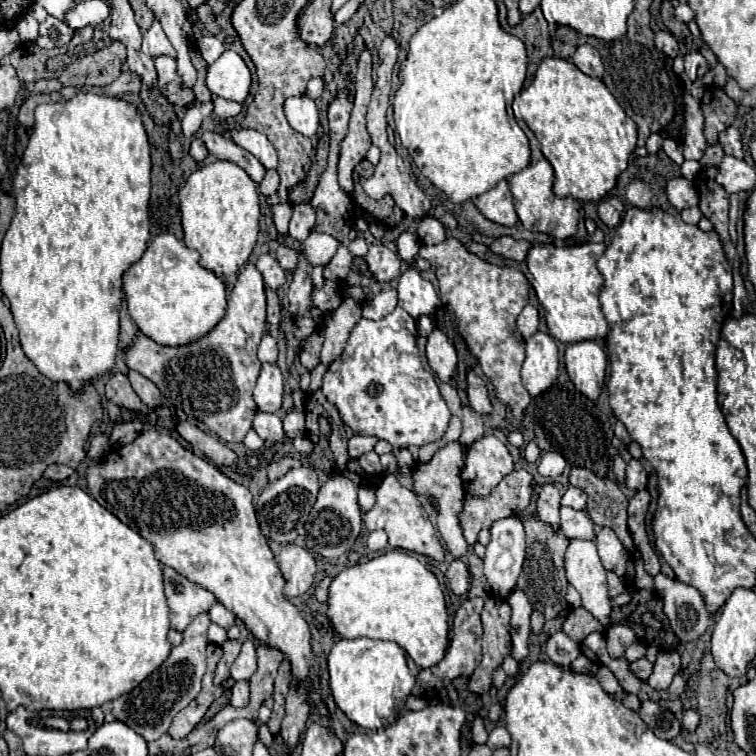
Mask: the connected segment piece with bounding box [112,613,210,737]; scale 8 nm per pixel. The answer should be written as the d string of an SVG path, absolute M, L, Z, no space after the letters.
M208 613L202 617L196 617L186 629L184 629L184 641L178 647L172 647L170 657L148 677L144 679L136 689L130 693L118 697L112 701L112 715L126 723L130 729L134 729L142 737L150 737L150 725L158 725L162 721L172 721L178 711L182 711L190 701L196 699L200 693L200 681L206 671L206 631L210 625Z

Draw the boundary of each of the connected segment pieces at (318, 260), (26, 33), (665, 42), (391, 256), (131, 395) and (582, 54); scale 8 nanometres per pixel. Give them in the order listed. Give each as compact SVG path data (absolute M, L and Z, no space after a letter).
M318 231L310 233L310 237L302 245L294 245L294 241L290 241L290 237L284 237L284 243L292 249L302 249L312 265L326 265L334 257L334 253L340 245L340 241L334 239L332 235L318 233Z
M28 13L28 15L24 15L24 17L18 19L16 31L20 33L20 41L28 45L28 43L36 41L36 37L38 37L38 21Z
M658 31L656 33L656 47L658 49L662 49L668 57L676 57L676 55L680 55L680 45L678 45L678 41L672 37L672 33L668 33L668 31Z
M382 243L370 245L370 251L366 255L366 263L368 263L368 269L374 273L374 277L380 283L388 283L388 281L396 279L402 269L398 255Z
M112 373L106 379L106 397L120 407L126 407L132 411L142 411L142 413L148 411L148 407L142 405L142 401L138 401L138 395L134 393L134 389L124 373Z
M580 45L580 47L576 49L572 61L574 61L574 65L576 65L582 73L586 73L586 75L590 75L590 77L600 79L602 73L604 73L602 57L600 57L600 53L598 53L592 45Z

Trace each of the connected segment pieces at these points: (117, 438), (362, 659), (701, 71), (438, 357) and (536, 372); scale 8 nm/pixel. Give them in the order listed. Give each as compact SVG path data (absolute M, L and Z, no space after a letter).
M128 421L128 423L116 423L112 429L112 445L114 443L130 443L134 441L134 437L138 437L142 431L142 423L140 421Z
M340 639L328 653L328 671L330 671L330 689L336 705L342 713L356 725L364 729L378 729L390 725L404 707L408 699L418 667L412 665L406 651L392 643L380 639Z
M690 51L684 55L684 68L686 75L690 77L692 81L704 77L708 71L710 71L710 63L704 59L702 53L698 51Z
M434 329L434 331L428 335L426 357L428 357L428 363L430 363L432 371L434 371L442 381L450 381L454 369L457 368L457 352L456 349L454 349L454 345L452 345L452 341L450 341L440 329Z
M534 333L526 339L522 381L530 395L540 395L558 377L558 347L548 333Z

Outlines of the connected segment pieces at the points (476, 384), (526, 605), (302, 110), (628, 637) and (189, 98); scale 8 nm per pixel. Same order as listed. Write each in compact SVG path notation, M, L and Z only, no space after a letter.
M474 371L468 373L468 401L470 407L480 413L480 415L488 415L492 413L492 403L488 397L488 387L484 383L482 377L478 377Z
M514 589L508 597L506 597L508 605L512 607L512 643L514 643L514 659L516 661L524 661L528 655L528 633L530 633L530 611L532 605L526 597L524 591Z
M308 95L300 97L288 97L284 101L284 113L292 129L306 137L314 137L318 131L318 109L316 103Z
M614 623L606 631L606 639L608 639L608 653L612 657L622 657L624 651L626 651L626 647L636 641L636 633L628 625Z
M160 55L156 59L156 71L158 71L158 89L172 105L188 107L190 103L194 103L194 91L182 87L180 83L180 75L176 71L176 59Z

